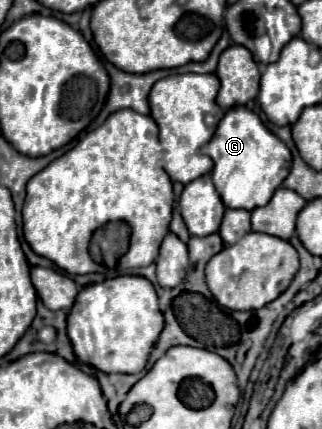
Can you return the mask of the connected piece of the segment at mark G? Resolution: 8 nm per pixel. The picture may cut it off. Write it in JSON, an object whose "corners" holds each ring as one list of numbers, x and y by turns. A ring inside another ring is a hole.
{"corners":[[232,107,224,115,212,141,206,145,206,153,214,159,212,179,224,205,248,211,270,201,274,191,286,179,292,161,288,147,264,127,256,113,246,107]]}

